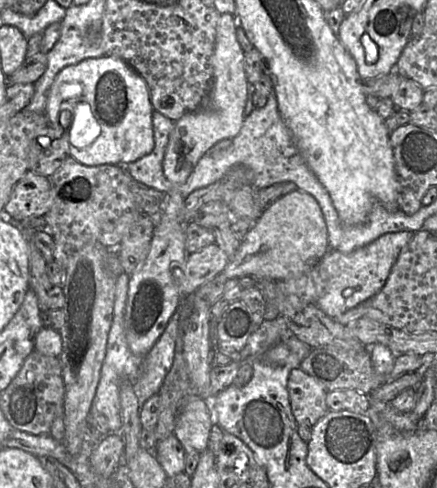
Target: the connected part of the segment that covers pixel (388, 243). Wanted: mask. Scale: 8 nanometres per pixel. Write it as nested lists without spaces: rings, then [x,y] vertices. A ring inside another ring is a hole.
[[[414,232],[386,233],[351,253],[329,250],[317,263],[321,279],[325,282],[324,295],[315,305],[328,317],[336,319],[376,295],[386,283],[400,251],[411,240]]]

